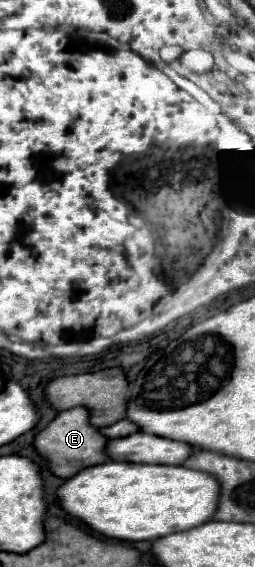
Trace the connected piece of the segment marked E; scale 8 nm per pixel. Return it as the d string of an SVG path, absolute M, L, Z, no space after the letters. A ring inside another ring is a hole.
M84 406L60 412L34 440L36 450L48 458L50 470L60 478L72 478L88 466L108 462L110 456L106 454L106 444L108 444L108 438L90 424L90 412Z

